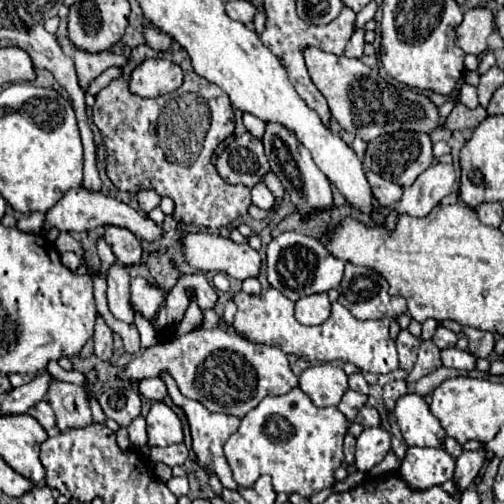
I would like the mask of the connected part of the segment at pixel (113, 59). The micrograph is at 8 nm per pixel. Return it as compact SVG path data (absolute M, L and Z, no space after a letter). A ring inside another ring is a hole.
M76 49L74 53L74 63L76 63L76 71L78 71L78 81L80 87L86 89L90 85L92 79L96 79L102 71L106 71L112 65L126 65L126 57L116 55L112 51L102 51L102 53L88 53L82 49Z

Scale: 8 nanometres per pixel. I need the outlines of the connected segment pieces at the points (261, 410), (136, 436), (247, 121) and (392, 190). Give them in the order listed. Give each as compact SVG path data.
M294 387L286 395L262 399L262 403L242 419L240 429L226 441L224 455L232 469L234 481L240 487L252 487L260 475L270 475L276 493L280 491L288 495L298 493L310 499L314 493L334 485L334 471L342 465L342 459L344 459L342 441L348 433L348 427L350 427L350 421L336 407L320 409L312 405L308 395L304 395L300 387Z
M140 415L127 427L130 442L135 447L148 445L148 433L146 433L146 419Z
M244 113L244 127L246 127L246 129L248 129L256 139L262 139L262 137L264 137L266 123L264 123L264 121L260 121L260 119L256 119L254 115Z
M368 171L368 181L370 181L370 187L372 187L372 193L376 195L378 203L384 205L384 207L390 207L394 205L396 201L400 201L402 197L402 187L398 183L392 183L392 181L386 181L382 179L380 175Z

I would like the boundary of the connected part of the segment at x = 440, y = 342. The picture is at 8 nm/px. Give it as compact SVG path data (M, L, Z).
M442 325L436 329L436 345L438 345L440 349L454 347L456 341L458 341L458 337L456 337L450 329L446 329L446 327L442 327Z

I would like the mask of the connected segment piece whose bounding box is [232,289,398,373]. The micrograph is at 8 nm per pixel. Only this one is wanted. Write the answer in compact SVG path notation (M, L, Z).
M268 289L258 295L248 295L238 291L232 295L238 311L234 317L234 331L246 337L252 343L280 347L286 355L296 355L306 361L350 361L360 371L370 373L390 373L398 369L398 353L394 339L390 337L390 319L382 317L376 321L362 321L356 319L344 305L338 301L332 303L332 315L316 327L306 327L296 321L294 317L294 303L284 297L276 289Z

